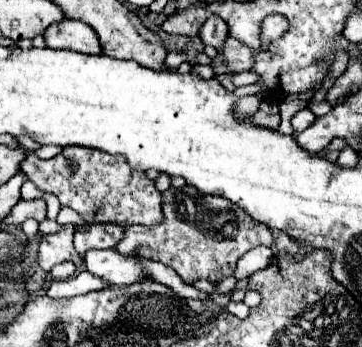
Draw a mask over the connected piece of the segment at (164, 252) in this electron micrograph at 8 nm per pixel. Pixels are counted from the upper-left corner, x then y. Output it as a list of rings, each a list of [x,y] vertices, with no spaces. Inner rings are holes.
[[[191,185],[181,189],[171,187],[163,193],[163,215],[165,221],[159,225],[127,227],[117,249],[119,253],[161,261],[163,265],[173,267],[185,283],[193,283],[195,279],[209,279],[215,283],[221,277],[229,277],[233,275],[241,255],[251,251],[255,245],[273,245],[273,235],[267,225],[257,221],[253,223],[241,207],[219,195],[197,193]],[[193,223],[197,229],[193,229]]]

